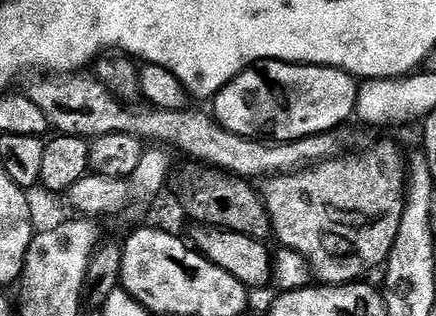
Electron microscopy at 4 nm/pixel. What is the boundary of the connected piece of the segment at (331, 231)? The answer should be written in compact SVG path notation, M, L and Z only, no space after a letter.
M385 141L382 145L377 145L374 149L369 149L366 153L357 153L354 157L350 155L334 157L332 161L322 161L319 165L314 165L308 169L298 169L296 173L282 173L273 175L264 182L265 186L260 186L259 192L265 199L265 206L273 220L273 232L276 240L281 240L280 244L287 249L293 249L299 255L303 255L309 262L312 276L317 277L322 286L331 285L352 285L360 282L364 273L369 273L373 268L384 266L389 259L389 252L399 235L399 223L405 210L405 191L407 188L407 157L401 154L401 149L391 142Z

